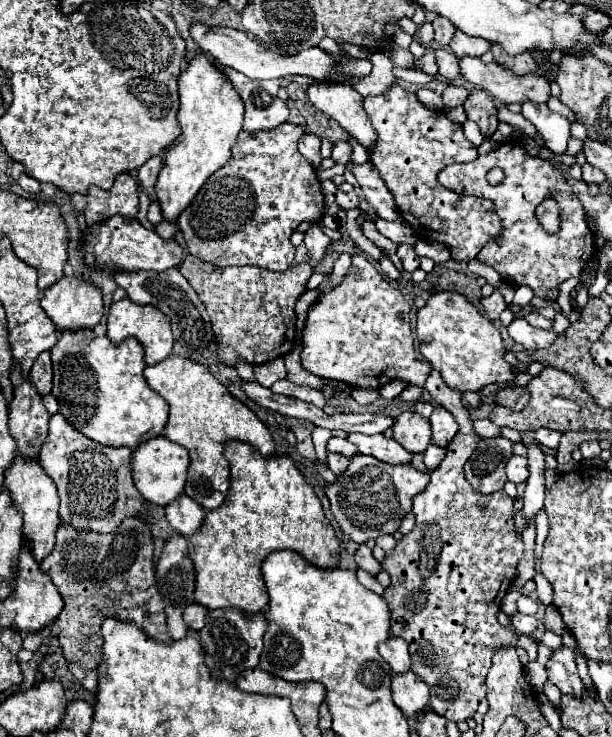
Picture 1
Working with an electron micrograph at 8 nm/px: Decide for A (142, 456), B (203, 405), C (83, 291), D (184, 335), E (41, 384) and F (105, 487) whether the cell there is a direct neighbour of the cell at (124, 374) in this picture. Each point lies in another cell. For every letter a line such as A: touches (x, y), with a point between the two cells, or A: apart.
A: touches (146, 440)
B: touches (160, 395)
C: touches (75, 329)
D: apart
E: touches (52, 370)
F: touches (89, 437)

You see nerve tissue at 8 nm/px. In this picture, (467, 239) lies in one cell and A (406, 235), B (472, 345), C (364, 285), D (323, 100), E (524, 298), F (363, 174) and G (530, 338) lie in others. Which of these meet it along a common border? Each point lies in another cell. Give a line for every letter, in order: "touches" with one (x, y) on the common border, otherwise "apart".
A: touches (409, 226)
B: apart
C: apart
D: touches (371, 124)
E: apart
F: touches (387, 187)
G: apart

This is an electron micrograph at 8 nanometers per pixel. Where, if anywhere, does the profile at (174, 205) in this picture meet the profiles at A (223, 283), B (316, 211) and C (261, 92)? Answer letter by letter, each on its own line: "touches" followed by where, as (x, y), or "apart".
A: apart
B: touches (209, 176)
C: touches (238, 93)

